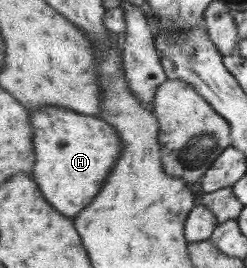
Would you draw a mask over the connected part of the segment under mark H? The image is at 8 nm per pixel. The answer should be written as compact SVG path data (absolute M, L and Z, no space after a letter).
M41 107L41 111L33 111L33 127L37 127L37 171L33 177L41 183L41 191L45 191L45 199L57 207L63 215L75 217L91 199L97 197L97 191L104 189L108 175L120 161L123 143L116 129L97 116L81 115L65 107Z

